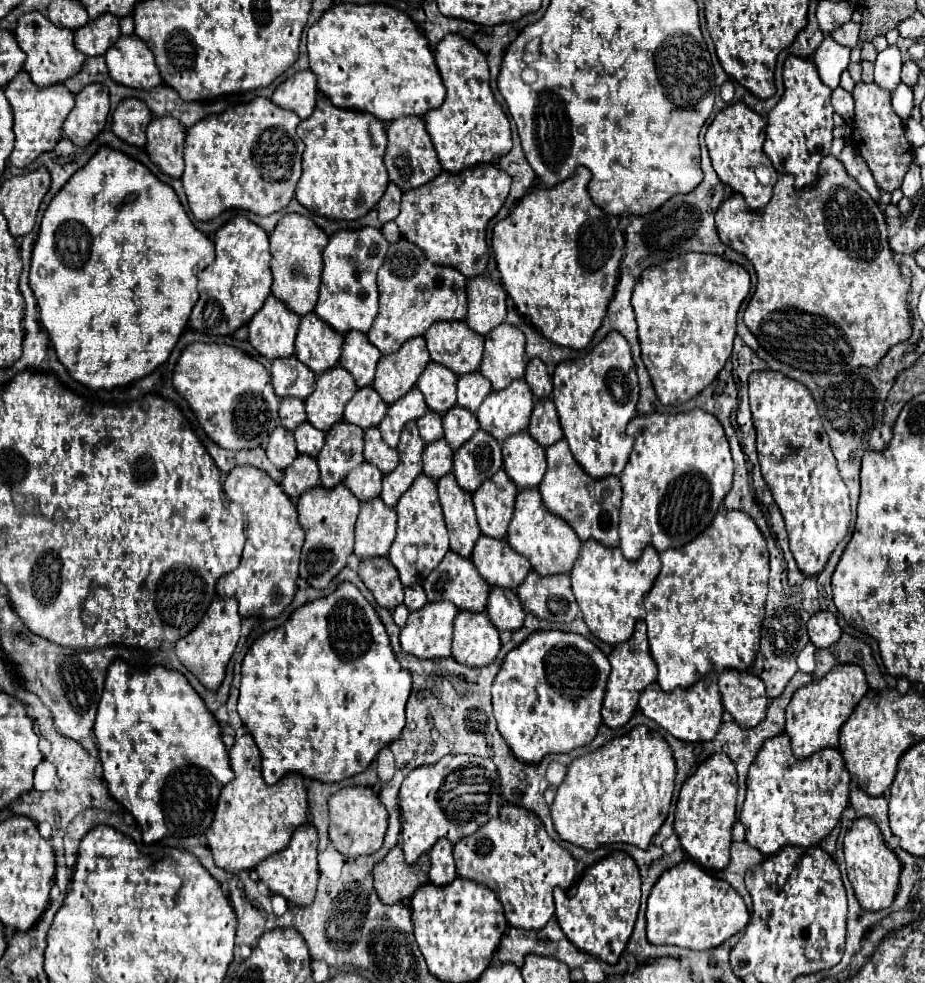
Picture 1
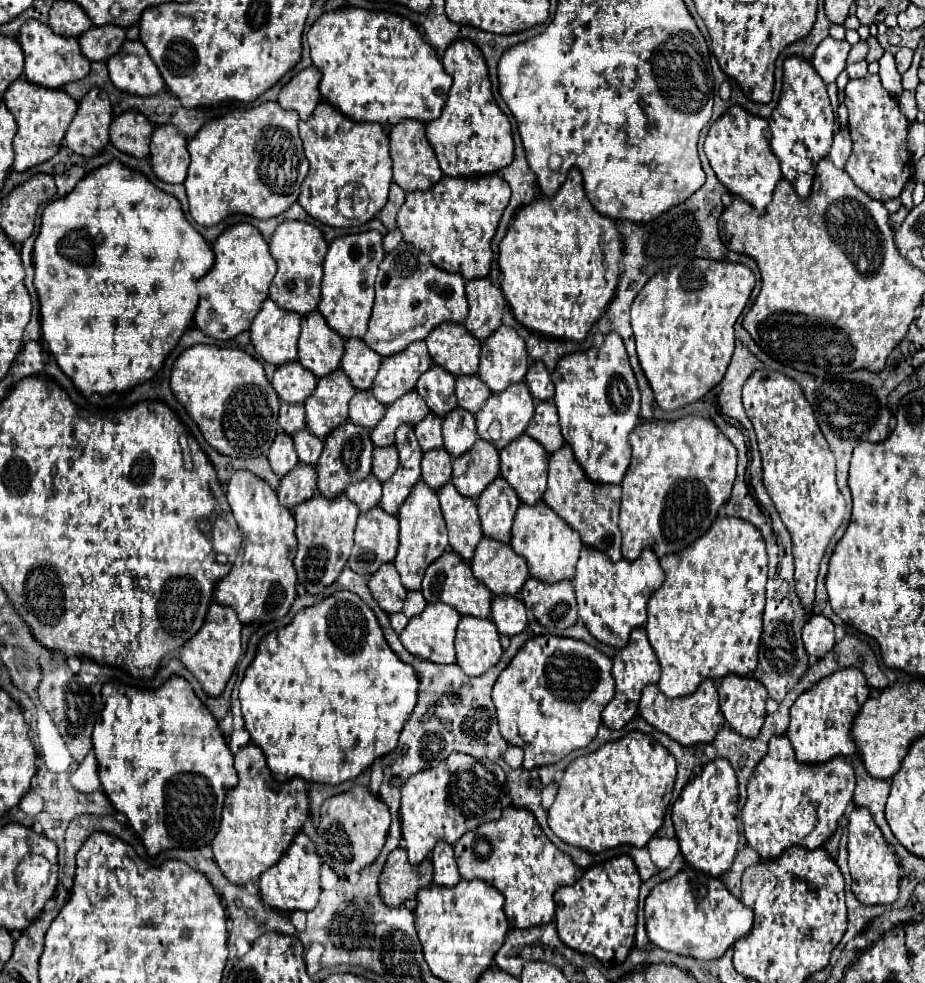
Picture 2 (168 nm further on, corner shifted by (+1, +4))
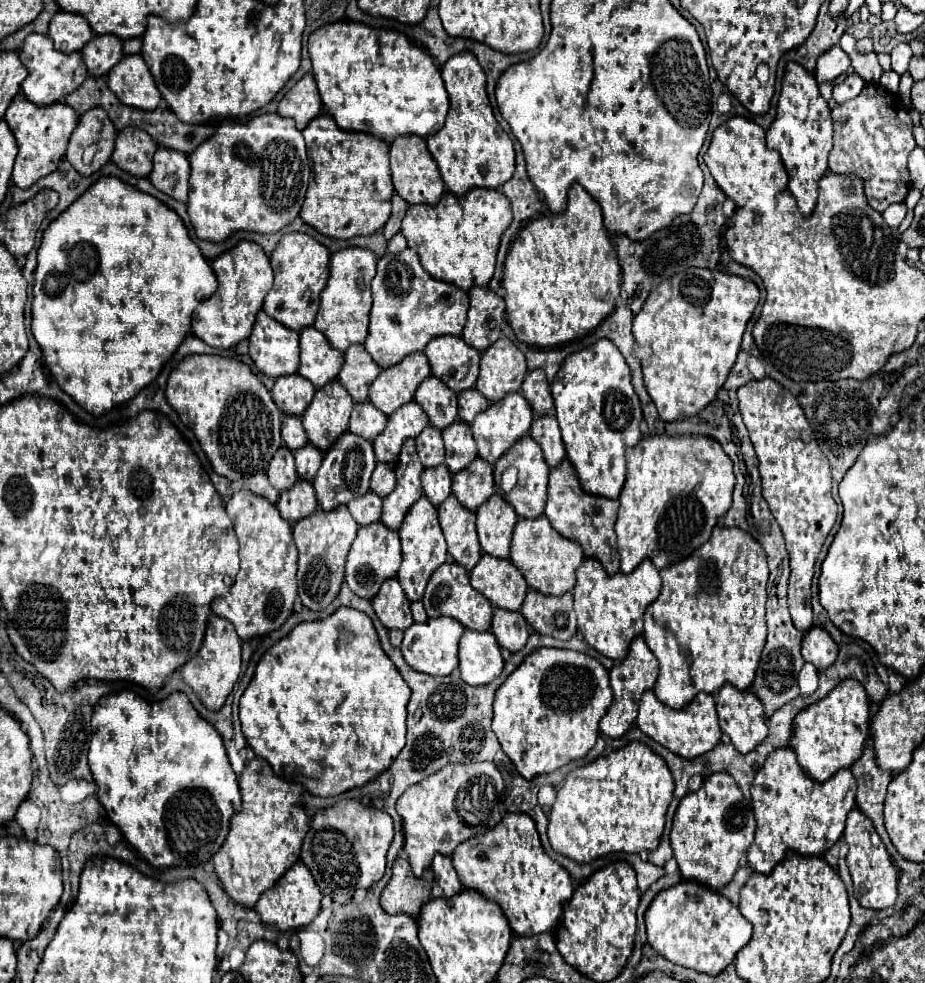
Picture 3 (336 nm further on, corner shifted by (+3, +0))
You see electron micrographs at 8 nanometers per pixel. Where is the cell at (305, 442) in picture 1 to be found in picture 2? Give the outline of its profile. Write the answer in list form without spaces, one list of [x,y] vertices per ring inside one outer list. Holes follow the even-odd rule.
[[[307,428],[301,432],[293,434],[293,442],[295,442],[295,450],[299,454],[299,460],[303,464],[311,464],[315,466],[319,460],[319,454],[323,450],[323,440],[319,440],[317,436],[313,436]]]

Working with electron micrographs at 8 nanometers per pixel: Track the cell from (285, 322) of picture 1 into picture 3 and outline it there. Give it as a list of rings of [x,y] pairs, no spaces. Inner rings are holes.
[[[261,310],[249,336],[249,356],[257,370],[271,378],[293,374],[299,362],[299,334]]]

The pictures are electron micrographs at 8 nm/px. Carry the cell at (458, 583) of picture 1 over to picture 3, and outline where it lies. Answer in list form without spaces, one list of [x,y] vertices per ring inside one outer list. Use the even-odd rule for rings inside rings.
[[[445,562],[439,566],[439,570],[435,574],[431,574],[427,588],[425,588],[423,604],[425,604],[427,616],[431,616],[431,618],[451,616],[451,618],[459,620],[465,628],[477,630],[477,632],[485,632],[491,628],[491,618],[493,618],[491,602],[483,594],[473,590],[473,586],[469,584],[467,570],[457,562]]]

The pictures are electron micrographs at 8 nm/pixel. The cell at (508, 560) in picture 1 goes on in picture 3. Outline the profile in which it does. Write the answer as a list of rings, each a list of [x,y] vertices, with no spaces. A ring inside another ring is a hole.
[[[483,554],[471,570],[471,586],[481,592],[493,606],[519,610],[529,586],[511,560]]]

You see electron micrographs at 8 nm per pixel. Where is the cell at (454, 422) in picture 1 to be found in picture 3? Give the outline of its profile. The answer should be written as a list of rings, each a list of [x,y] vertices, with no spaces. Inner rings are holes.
[[[457,420],[443,430],[445,438],[445,466],[451,472],[463,470],[473,458],[477,458],[477,446],[467,422]]]

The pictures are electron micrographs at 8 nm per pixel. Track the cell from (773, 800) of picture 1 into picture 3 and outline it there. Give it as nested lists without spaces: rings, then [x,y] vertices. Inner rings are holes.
[[[777,748],[767,756],[763,768],[757,772],[751,784],[751,806],[755,812],[757,828],[755,828],[755,840],[747,850],[747,860],[755,872],[769,874],[785,858],[787,850],[805,856],[823,856],[841,838],[847,814],[855,806],[855,778],[851,770],[845,768],[839,770],[827,782],[813,782],[813,778],[807,778],[807,774],[797,764],[795,752],[791,748]]]

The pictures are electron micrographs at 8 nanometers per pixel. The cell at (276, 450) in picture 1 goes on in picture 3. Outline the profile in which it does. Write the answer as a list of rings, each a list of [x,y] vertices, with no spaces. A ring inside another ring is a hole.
[[[281,446],[281,448],[275,452],[273,460],[269,462],[267,476],[269,476],[269,482],[273,484],[273,488],[277,488],[279,492],[291,488],[291,486],[299,480],[297,470],[295,470],[293,452],[291,452],[287,446]]]

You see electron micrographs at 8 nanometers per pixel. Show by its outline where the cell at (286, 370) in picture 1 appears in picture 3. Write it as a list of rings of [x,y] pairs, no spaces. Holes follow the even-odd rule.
[[[289,374],[289,376],[281,376],[275,380],[271,394],[273,394],[275,404],[285,414],[301,416],[305,408],[309,406],[309,402],[313,400],[315,386],[309,380],[301,378],[299,374]]]

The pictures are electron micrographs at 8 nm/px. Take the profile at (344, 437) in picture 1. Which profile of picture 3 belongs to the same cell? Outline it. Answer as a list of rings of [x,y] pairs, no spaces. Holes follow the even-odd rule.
[[[351,432],[341,434],[341,438],[337,438],[337,442],[325,452],[321,468],[313,480],[313,488],[317,492],[319,506],[323,510],[333,510],[341,504],[347,504],[351,498],[357,498],[357,496],[369,492],[369,480],[375,470],[375,464],[377,464],[377,460],[375,460],[371,442],[367,442],[365,438],[351,434]]]

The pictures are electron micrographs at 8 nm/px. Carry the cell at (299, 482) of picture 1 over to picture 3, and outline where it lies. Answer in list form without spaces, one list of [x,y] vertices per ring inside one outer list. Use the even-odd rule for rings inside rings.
[[[303,478],[293,488],[281,492],[281,498],[277,502],[281,516],[291,524],[313,514],[317,510],[317,506],[319,504],[317,504],[317,498],[315,498],[313,484],[309,480],[303,480]]]

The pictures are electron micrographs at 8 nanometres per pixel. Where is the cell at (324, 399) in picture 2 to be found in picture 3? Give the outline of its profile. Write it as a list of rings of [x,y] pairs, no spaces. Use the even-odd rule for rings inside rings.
[[[339,380],[319,388],[313,402],[301,416],[309,442],[323,452],[333,446],[333,442],[347,432],[351,410],[353,398]]]

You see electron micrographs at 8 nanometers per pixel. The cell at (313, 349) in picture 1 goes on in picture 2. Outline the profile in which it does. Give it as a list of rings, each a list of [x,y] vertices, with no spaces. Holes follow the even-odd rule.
[[[315,310],[301,318],[299,336],[299,364],[323,378],[339,368],[345,340],[333,332],[321,314]]]

